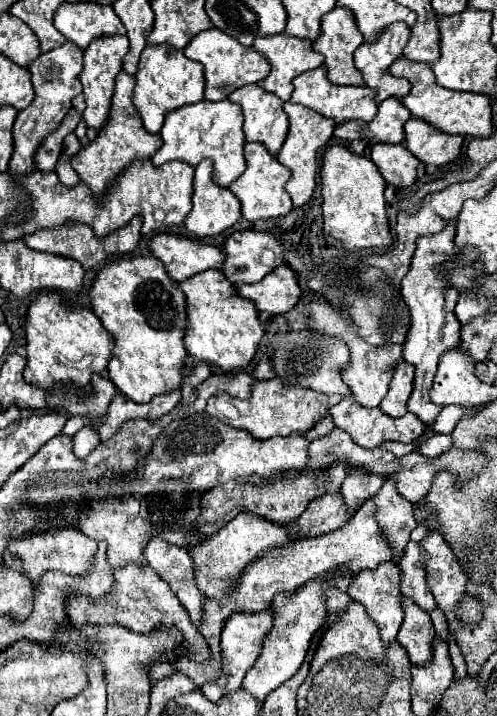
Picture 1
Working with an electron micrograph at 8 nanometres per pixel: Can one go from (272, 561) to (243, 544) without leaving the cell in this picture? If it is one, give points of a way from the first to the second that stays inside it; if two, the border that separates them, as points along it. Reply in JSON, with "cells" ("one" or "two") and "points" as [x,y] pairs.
{"cells":"two","points":[[231,583],[232,581],[237,581],[245,571],[245,568],[255,562],[256,559],[262,558],[271,550],[288,548],[294,542],[294,539]]}

